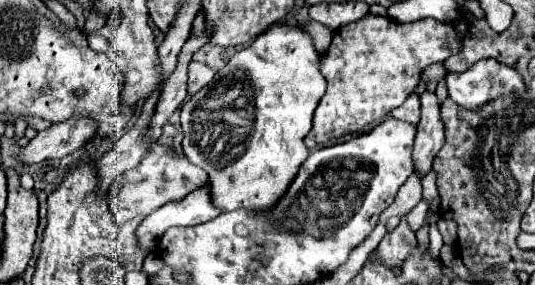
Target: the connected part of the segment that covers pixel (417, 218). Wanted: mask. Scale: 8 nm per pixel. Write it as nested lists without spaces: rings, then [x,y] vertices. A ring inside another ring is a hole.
[[[423,200],[409,216],[407,216],[407,222],[409,222],[409,228],[413,230],[413,232],[417,232],[423,224],[425,224],[425,212],[427,212],[427,202]]]

